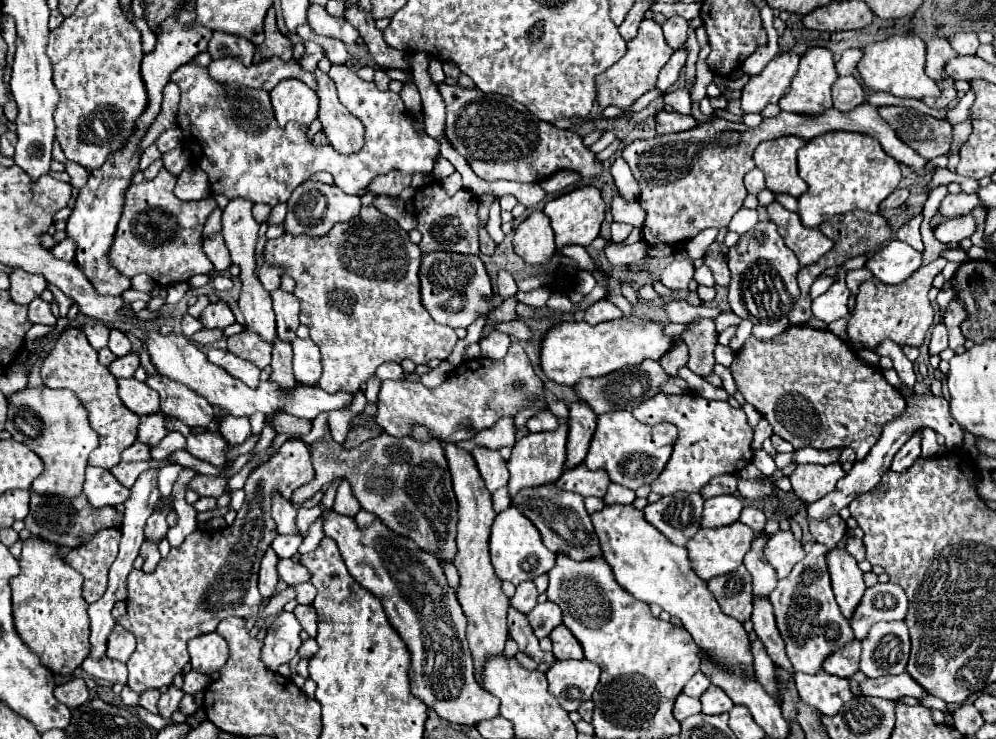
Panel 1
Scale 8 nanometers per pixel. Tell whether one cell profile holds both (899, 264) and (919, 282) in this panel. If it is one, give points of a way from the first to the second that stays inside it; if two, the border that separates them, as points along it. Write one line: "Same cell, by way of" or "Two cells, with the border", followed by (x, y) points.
Two cells, with the border (873, 278), (879, 279), (882, 283), (888, 285), (897, 285), (898, 283), (903, 283), (910, 275), (913, 275), (923, 264)

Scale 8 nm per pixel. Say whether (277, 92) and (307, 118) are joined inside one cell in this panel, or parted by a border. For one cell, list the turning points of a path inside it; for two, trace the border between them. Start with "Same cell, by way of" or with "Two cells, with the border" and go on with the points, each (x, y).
Same cell, by way of (309, 112)

